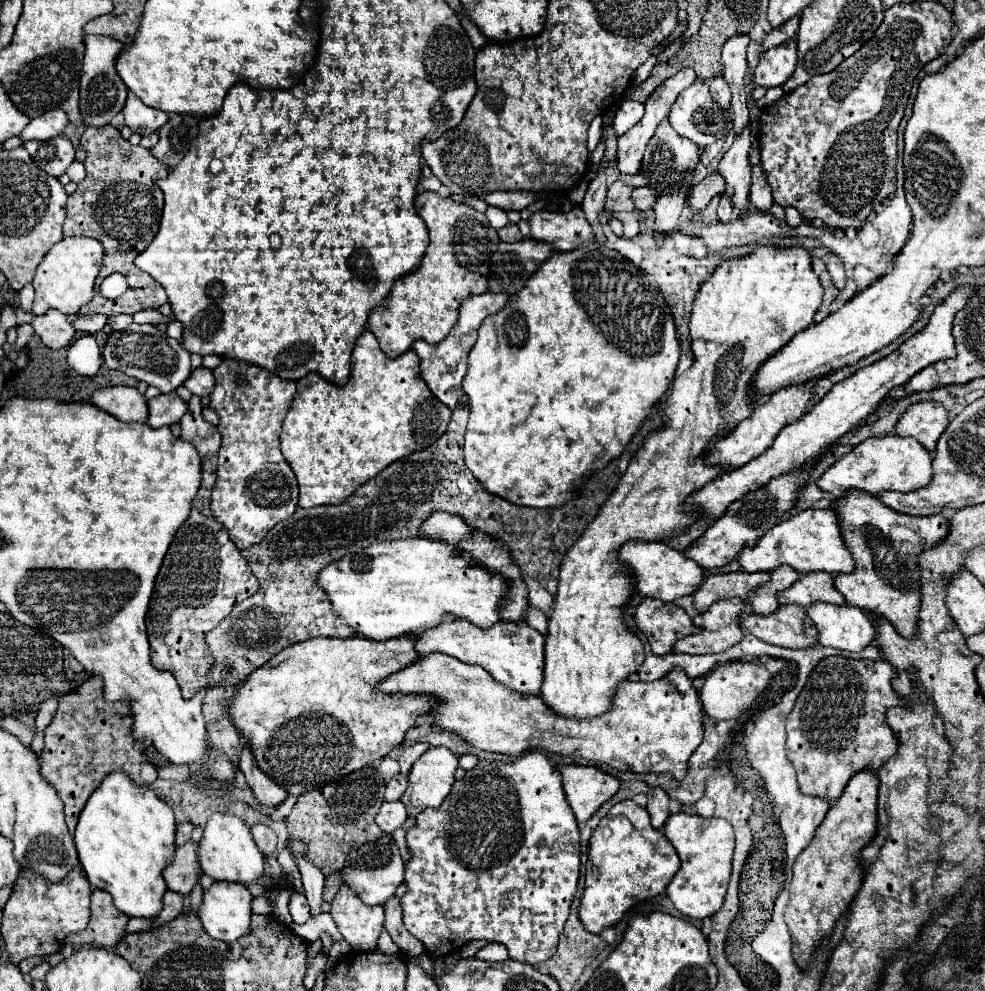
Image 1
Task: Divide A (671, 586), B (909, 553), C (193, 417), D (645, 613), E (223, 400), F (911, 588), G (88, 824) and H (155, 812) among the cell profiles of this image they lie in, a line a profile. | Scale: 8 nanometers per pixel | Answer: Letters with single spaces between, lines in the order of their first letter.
A
B F
C
D
E
G H

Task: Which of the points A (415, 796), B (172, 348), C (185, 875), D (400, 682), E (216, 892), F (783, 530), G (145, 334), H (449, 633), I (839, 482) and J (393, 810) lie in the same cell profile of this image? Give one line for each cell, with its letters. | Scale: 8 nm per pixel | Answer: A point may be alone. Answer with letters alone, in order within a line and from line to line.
A
B G
C
D
E
F
H
I
J

